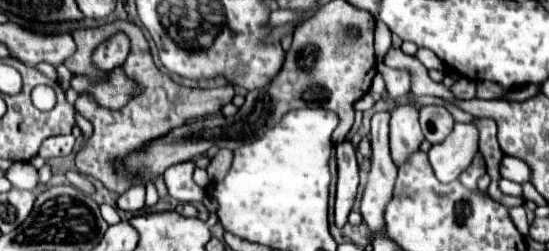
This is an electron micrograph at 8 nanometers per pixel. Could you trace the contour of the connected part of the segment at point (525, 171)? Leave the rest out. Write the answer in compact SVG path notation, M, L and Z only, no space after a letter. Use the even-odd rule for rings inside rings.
M505 156L501 162L501 176L511 182L525 184L525 182L531 182L531 168L519 158Z

